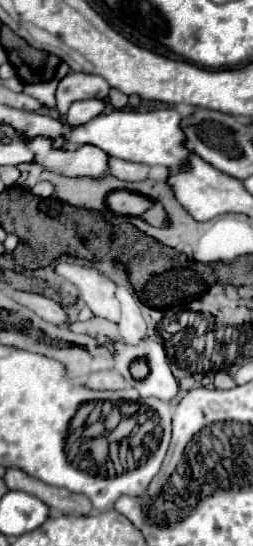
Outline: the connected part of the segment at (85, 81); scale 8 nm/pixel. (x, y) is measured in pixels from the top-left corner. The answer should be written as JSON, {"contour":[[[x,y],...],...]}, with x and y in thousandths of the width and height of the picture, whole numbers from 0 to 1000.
{"contour":[[[277,130],[253,145],[237,145],[221,163],[229,222],[237,225],[261,222],[261,203],[277,189],[324,185],[324,181],[419,181],[427,167],[435,167],[435,156],[395,137]]]}

